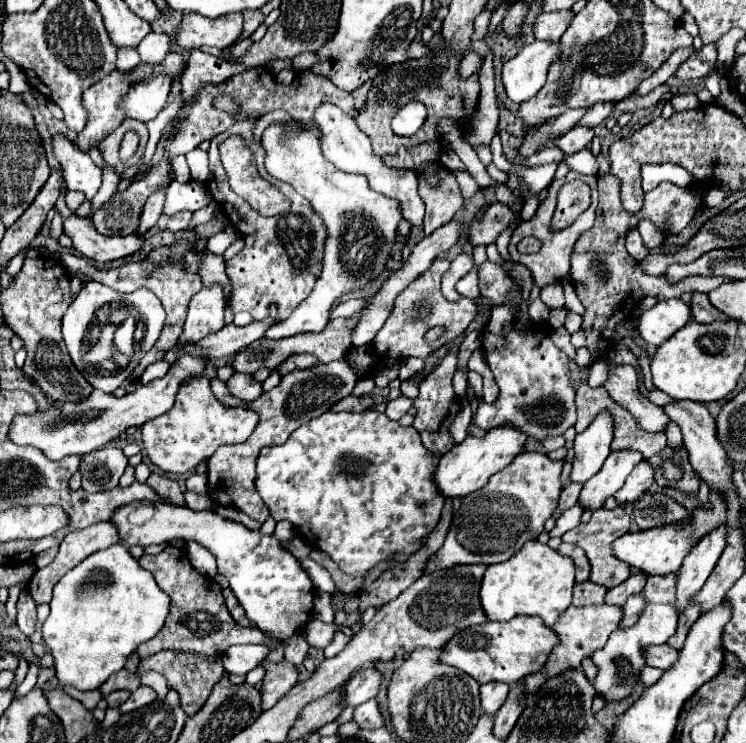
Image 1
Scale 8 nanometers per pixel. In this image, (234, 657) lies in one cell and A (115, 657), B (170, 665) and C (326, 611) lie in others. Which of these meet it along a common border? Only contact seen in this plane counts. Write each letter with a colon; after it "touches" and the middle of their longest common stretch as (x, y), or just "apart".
A: apart
B: touches (222, 663)
C: apart

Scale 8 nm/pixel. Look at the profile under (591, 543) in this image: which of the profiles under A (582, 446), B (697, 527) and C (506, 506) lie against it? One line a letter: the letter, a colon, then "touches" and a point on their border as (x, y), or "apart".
A: apart
B: touches (615, 555)
C: apart

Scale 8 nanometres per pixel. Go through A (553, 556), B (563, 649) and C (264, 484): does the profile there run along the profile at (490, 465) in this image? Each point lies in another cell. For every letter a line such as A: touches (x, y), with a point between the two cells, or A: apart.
A: apart
B: apart
C: touches (434, 480)

